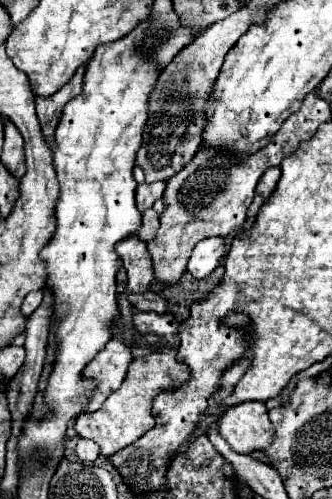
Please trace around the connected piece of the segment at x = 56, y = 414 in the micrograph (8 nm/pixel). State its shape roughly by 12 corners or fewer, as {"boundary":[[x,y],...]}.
{"boundary":[[99,45],[55,131],[57,359],[23,461],[65,441],[119,317],[113,247],[163,67]]}

